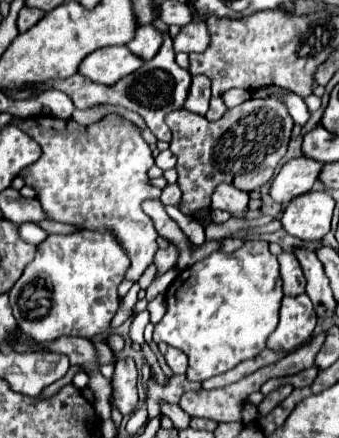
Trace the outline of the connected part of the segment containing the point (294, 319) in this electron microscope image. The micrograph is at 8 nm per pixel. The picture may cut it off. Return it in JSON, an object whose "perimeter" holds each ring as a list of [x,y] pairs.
{"perimeter":[[[307,295],[285,297],[281,305],[281,319],[271,333],[267,347],[275,351],[291,351],[293,347],[307,343],[315,329],[317,315]]]}

